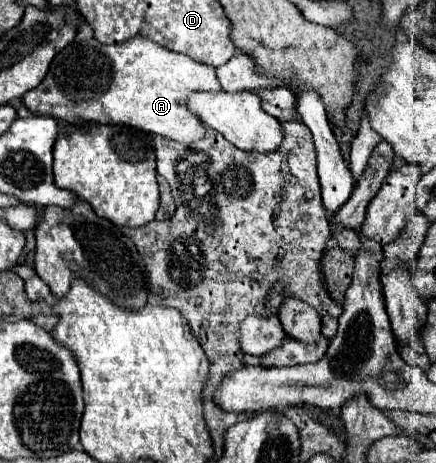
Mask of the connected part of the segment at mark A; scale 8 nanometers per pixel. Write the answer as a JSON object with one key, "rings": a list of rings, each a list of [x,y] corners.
{"rings":[[[134,37],[118,45],[88,39],[64,47],[54,57],[44,81],[28,91],[20,103],[36,115],[52,115],[66,123],[120,123],[180,143],[194,143],[208,129],[186,107],[186,97],[194,91],[222,91],[212,65],[166,51],[144,37]]]}

